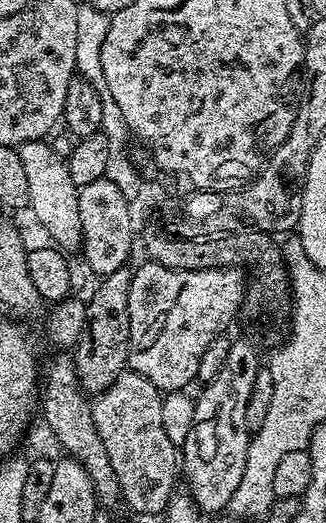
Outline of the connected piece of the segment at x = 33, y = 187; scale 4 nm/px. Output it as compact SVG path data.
M45 140L40 141L29 141L23 145L17 146L18 154L20 155L20 163L24 163L24 176L28 178L28 199L30 200L28 209L29 212L34 212L34 217L39 221L40 224L46 228L46 233L50 237L54 237L53 244L57 248L63 251L71 251L70 249L77 250L79 245L82 242L82 228L80 227L80 207L78 206L78 191L79 186L76 186L72 183L72 175L68 175L68 167L66 166L66 161L53 150L53 147L50 143L47 143Z

